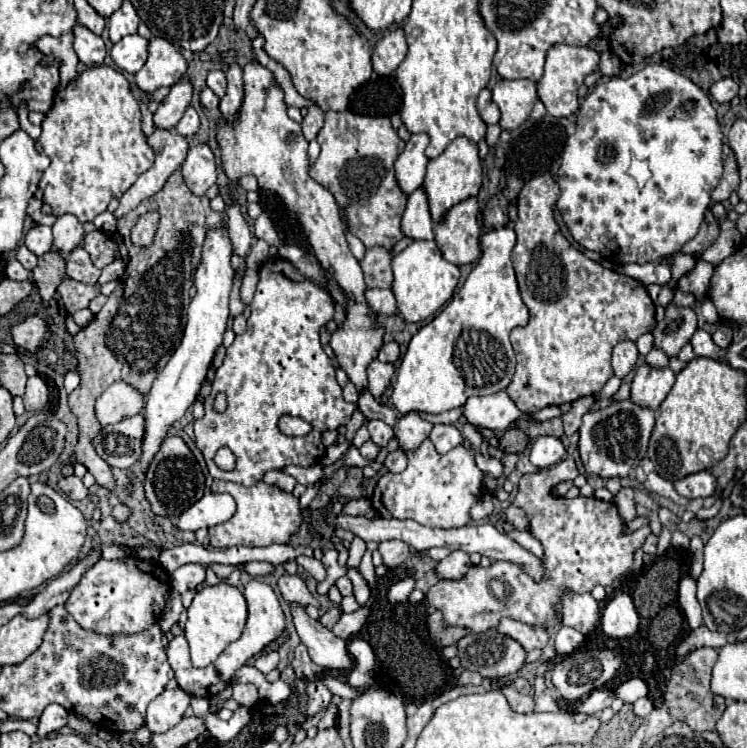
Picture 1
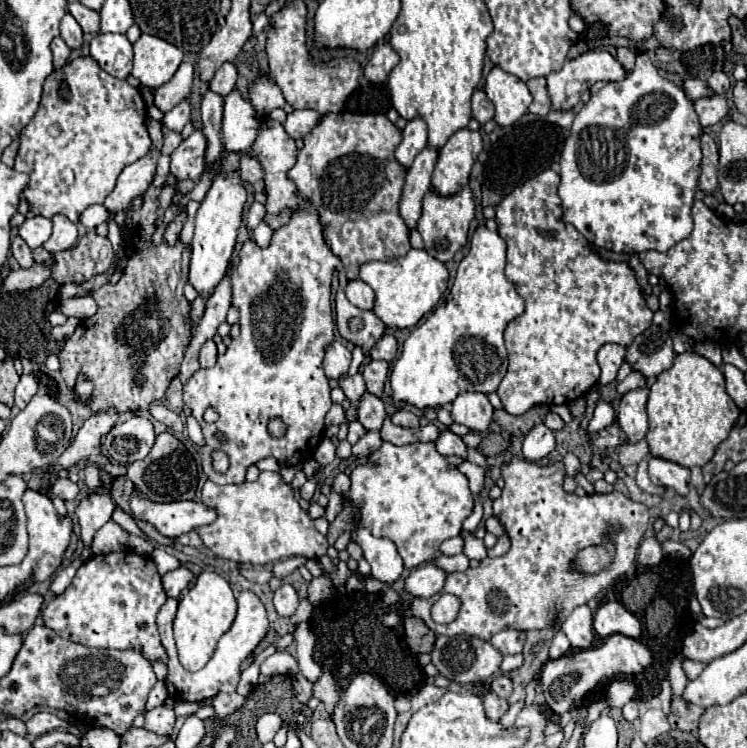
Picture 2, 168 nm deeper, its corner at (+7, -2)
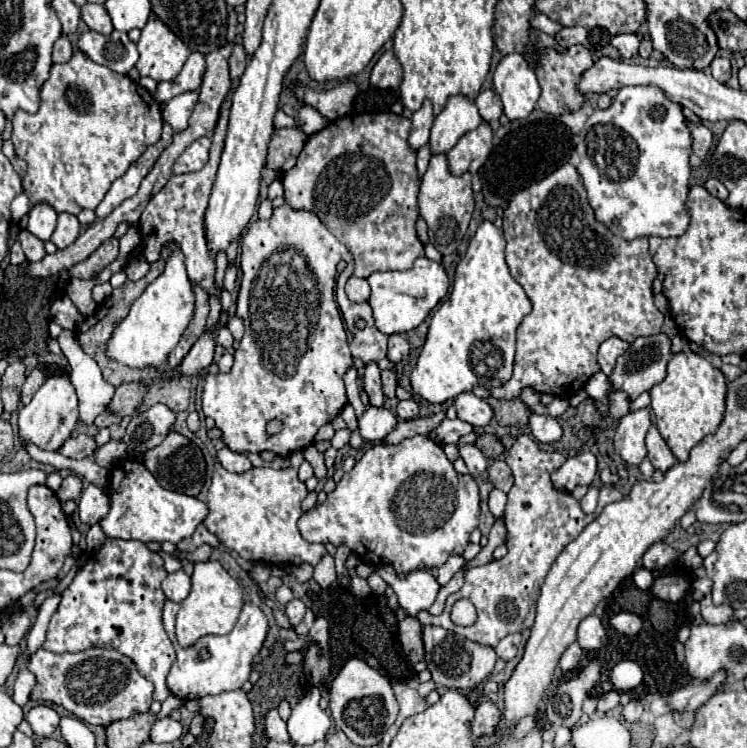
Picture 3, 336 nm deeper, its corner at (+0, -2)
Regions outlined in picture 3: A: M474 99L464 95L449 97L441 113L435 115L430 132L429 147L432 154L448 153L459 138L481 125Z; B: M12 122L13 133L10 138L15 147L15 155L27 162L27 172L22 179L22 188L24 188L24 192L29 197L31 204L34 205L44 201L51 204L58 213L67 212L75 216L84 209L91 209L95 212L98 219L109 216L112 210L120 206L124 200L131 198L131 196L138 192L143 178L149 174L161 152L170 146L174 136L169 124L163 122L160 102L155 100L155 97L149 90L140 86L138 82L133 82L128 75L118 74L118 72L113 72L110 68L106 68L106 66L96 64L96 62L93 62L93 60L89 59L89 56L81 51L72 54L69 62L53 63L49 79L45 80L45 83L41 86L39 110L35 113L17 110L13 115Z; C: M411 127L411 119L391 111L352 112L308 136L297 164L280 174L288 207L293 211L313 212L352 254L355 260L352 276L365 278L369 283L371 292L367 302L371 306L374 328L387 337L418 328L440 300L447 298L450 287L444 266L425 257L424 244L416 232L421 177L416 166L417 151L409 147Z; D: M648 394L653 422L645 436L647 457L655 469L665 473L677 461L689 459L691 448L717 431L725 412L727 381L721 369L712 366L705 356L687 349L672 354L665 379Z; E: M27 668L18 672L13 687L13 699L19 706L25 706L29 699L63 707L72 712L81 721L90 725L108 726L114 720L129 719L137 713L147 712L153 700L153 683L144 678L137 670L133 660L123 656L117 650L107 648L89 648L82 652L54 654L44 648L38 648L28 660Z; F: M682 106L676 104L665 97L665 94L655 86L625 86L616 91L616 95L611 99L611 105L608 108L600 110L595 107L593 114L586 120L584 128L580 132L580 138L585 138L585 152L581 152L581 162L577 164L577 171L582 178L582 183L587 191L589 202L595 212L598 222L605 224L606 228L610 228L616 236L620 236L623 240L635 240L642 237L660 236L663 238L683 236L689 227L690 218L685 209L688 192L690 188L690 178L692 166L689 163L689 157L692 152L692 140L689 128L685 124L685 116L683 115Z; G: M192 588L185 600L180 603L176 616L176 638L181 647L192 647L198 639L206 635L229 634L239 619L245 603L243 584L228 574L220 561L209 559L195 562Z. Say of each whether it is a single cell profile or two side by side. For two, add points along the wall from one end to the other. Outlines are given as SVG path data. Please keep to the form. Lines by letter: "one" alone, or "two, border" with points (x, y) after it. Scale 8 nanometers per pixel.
A: one
B: two, border (163, 122), (158, 139), (109, 185), (108, 190), (94, 211)
C: two, border (424, 256), (420, 256), (408, 269), (373, 271), (365, 278)
D: two, border (652, 422), (657, 426), (662, 439), (677, 460)
E: two, border (26, 668), (35, 677), (35, 684), (30, 690), (30, 698)
F: one
G: one

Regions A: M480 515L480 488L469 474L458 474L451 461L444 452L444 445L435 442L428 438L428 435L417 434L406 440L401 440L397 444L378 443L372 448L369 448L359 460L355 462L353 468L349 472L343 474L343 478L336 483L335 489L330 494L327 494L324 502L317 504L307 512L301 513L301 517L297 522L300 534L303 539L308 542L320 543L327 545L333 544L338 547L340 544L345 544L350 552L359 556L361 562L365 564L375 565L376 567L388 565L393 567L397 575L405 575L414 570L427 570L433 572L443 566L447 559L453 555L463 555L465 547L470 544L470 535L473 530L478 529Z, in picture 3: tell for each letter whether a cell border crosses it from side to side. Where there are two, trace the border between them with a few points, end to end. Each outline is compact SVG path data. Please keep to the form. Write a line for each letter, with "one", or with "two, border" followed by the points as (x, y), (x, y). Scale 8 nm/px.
A: one

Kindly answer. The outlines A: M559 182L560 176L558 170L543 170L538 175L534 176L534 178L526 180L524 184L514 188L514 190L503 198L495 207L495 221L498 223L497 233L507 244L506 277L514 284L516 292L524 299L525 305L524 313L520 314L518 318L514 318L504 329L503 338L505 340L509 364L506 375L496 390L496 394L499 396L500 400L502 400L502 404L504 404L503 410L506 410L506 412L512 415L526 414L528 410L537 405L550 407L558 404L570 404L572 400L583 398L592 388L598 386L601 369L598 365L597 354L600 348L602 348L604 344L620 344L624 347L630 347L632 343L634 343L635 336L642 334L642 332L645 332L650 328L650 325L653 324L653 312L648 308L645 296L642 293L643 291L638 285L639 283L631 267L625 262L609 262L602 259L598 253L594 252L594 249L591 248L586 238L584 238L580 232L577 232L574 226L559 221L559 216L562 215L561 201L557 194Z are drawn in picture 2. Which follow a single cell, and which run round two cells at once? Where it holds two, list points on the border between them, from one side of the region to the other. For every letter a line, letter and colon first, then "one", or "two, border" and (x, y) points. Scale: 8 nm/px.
A: one

